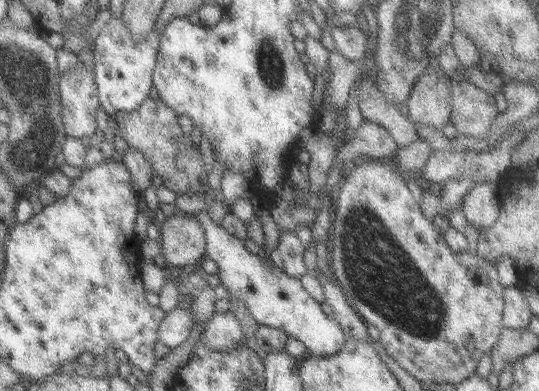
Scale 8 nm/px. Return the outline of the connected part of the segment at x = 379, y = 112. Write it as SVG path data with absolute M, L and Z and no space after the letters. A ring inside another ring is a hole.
M365 76L356 88L354 91L352 87L349 94L355 95L363 122L374 122L383 127L398 148L420 138L413 123L401 115L396 107L388 104L380 91L377 91L372 76Z

